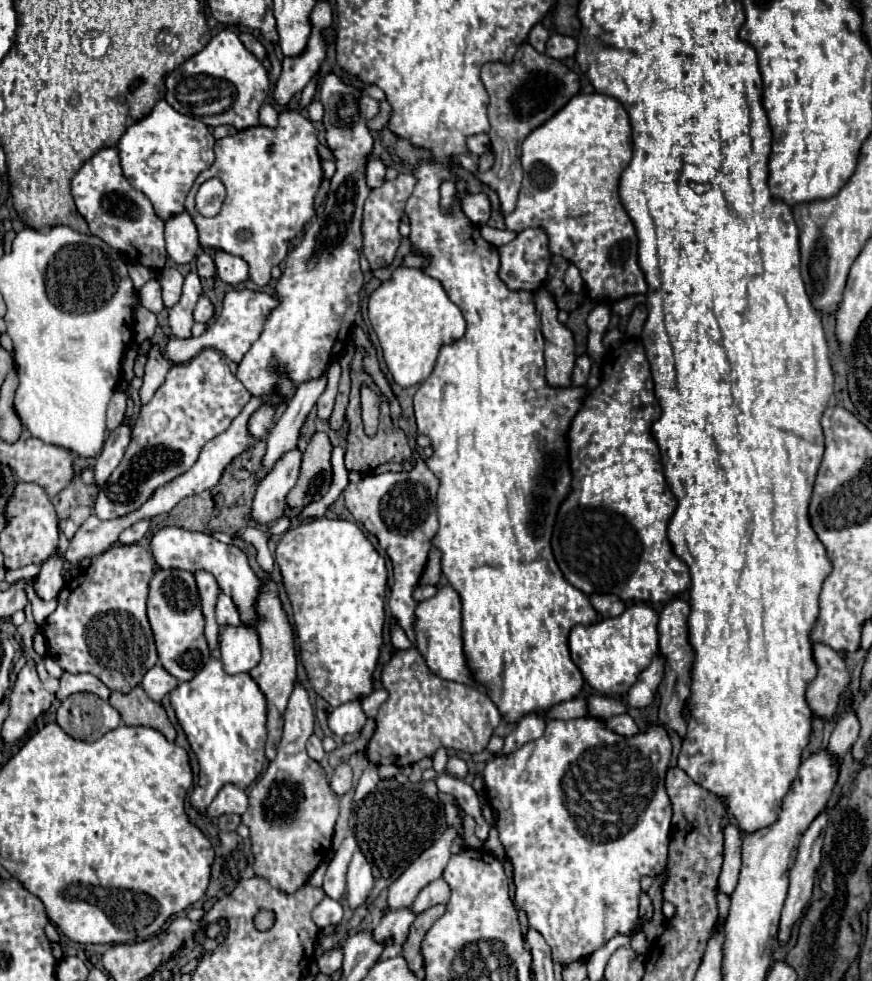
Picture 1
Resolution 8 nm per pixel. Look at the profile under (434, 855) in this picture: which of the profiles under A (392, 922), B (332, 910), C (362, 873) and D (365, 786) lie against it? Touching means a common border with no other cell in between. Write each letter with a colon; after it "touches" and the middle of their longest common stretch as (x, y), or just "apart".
A: touches (400, 907)
B: apart
C: apart
D: apart

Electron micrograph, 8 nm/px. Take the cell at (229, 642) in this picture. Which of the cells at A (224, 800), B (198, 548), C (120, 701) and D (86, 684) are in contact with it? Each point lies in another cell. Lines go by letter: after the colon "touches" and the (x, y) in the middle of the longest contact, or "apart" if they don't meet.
A: apart
B: touches (248, 624)
C: apart
D: apart

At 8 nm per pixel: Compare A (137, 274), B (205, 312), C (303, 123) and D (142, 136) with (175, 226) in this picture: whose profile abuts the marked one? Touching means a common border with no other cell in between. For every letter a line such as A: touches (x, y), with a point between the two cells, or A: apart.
A: apart
B: apart
C: touches (195, 224)
D: touches (174, 213)

